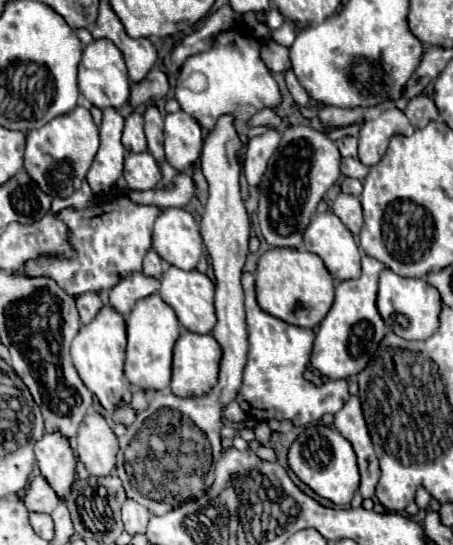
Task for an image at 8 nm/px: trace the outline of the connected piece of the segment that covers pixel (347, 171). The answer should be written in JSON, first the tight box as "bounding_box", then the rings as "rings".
{"bounding_box":[342,157,368,181],"rings":[[[348,157],[348,159],[342,159],[342,173],[346,177],[356,177],[356,179],[364,181],[364,177],[368,175],[368,167],[362,165],[358,159]]]}

